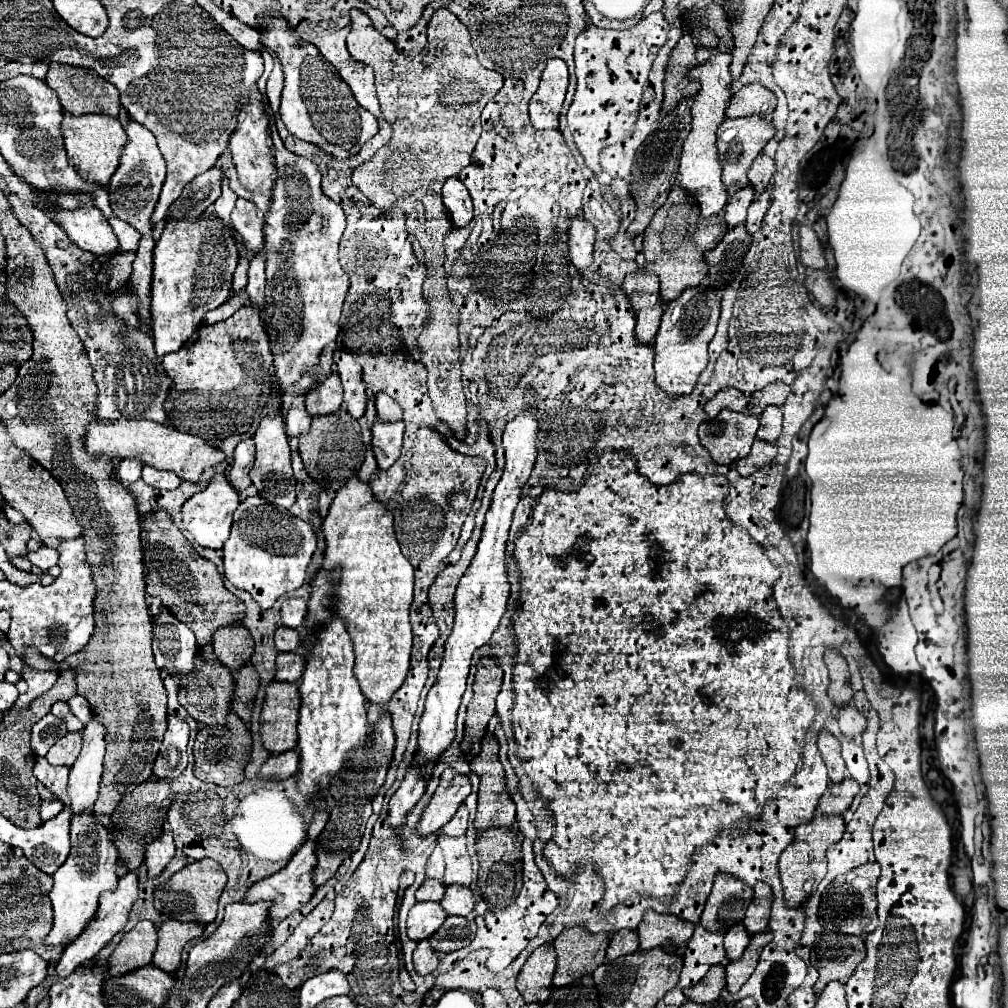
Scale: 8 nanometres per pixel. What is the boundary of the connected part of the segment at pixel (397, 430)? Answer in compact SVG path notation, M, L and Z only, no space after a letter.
M381 418L375 420L371 428L373 432L371 448L381 470L391 468L399 458L401 444L403 444L403 430L405 430L403 422L385 422Z

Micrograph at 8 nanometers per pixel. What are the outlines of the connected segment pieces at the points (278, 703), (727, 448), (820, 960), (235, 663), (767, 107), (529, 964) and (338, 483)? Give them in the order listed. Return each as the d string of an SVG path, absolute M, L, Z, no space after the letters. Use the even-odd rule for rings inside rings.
M271 682L265 688L265 700L261 708L261 744L269 754L281 754L297 746L297 714L299 714L299 690L295 684Z
M721 410L715 418L701 422L699 440L717 464L733 464L749 454L757 428L757 416Z
M823 934L811 948L811 964L819 972L813 992L819 996L831 980L845 982L857 964L865 958L863 936L849 934Z
M233 624L213 632L213 650L227 668L241 668L253 654L253 640L245 626Z
M755 82L739 88L731 96L729 106L725 110L725 118L743 118L743 116L769 118L771 112L775 110L775 104L777 104L775 94L771 94L771 90Z
M551 944L539 946L523 964L517 976L517 990L525 1002L543 1004L551 994L551 978L555 972L555 950Z
M337 410L335 414L327 416L315 416L311 422L311 430L299 438L299 454L303 460L303 466L311 480L315 480L321 488L339 492L349 476L355 476L365 460L367 446L361 438L361 428L357 420L347 410Z

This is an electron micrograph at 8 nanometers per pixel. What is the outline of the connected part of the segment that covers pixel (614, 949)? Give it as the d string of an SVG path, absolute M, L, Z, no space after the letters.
M619 930L611 936L609 946L607 946L607 958L609 960L617 960L619 956L637 952L639 948L639 938L635 934L635 930Z

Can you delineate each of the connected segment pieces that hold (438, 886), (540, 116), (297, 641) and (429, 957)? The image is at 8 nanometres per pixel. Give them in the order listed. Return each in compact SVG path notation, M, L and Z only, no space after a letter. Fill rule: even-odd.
M425 880L425 882L417 888L415 898L417 898L419 902L423 902L423 900L441 900L443 894L445 894L445 884L443 884L443 882L439 882L439 880Z
M551 58L541 74L541 84L529 102L531 124L537 130L557 128L559 110L567 92L567 66L561 58Z
M281 626L277 632L275 632L275 646L279 652L293 652L301 646L301 634L293 628L287 628L287 626Z
M427 940L417 942L417 948L413 952L413 964L415 964L415 972L421 974L421 976L431 974L437 968L439 956L437 956L437 952L431 950L431 946L429 946Z

